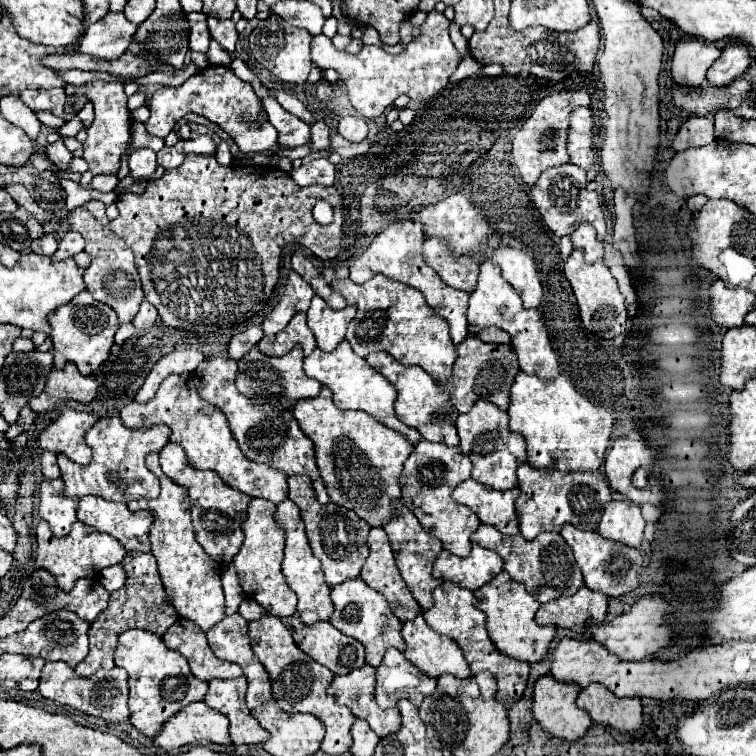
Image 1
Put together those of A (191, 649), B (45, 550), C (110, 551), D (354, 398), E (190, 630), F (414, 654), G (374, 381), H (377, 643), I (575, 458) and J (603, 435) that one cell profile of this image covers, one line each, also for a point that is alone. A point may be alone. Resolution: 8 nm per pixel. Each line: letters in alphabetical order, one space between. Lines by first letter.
A E
B C
D G
F
H
I J

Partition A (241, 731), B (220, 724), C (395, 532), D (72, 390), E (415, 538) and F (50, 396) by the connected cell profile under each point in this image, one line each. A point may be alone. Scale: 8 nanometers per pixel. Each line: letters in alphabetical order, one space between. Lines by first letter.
A
B
C E
D F

